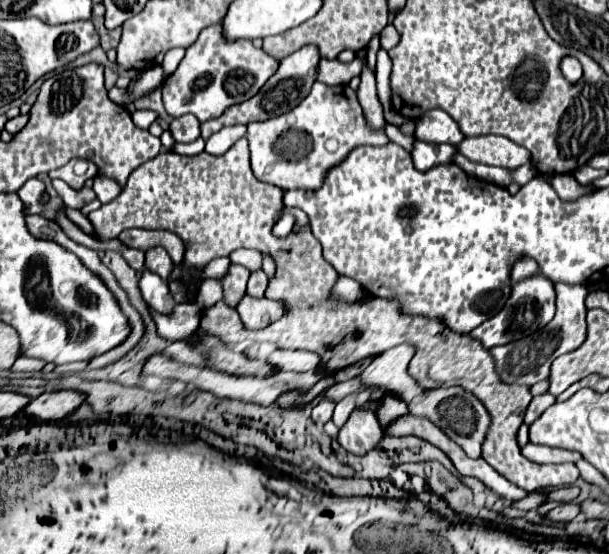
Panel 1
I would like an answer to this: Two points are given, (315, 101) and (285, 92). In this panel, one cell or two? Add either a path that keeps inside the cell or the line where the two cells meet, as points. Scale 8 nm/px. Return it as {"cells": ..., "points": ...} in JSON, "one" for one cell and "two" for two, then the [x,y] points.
{"cells":"two","points":[[247,125],[257,121],[271,120],[276,118],[276,116],[290,112],[308,96],[314,82],[317,81]]}

